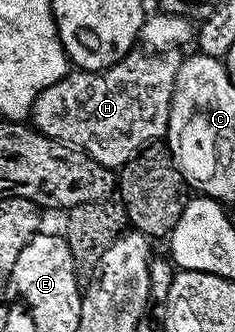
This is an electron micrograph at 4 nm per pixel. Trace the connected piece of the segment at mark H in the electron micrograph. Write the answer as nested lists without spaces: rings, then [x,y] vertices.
[[[167,48],[163,52],[146,51],[145,56],[124,56],[104,72],[70,71],[59,82],[45,87],[36,96],[29,115],[32,127],[52,140],[63,141],[80,149],[105,168],[120,169],[146,144],[158,141],[168,133],[175,78],[183,59],[182,53],[179,53],[177,48]]]

